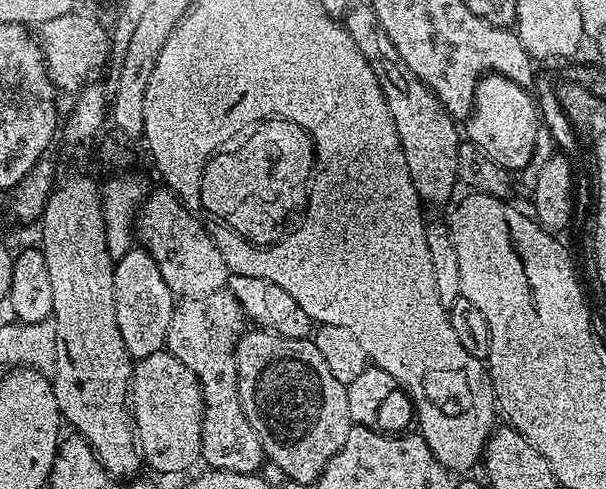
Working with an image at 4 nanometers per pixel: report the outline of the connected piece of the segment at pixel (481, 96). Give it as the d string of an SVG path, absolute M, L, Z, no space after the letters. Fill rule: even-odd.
M506 75L483 76L474 92L472 116L465 122L464 133L495 161L495 166L521 171L532 159L540 114L535 98L509 79L514 80Z

